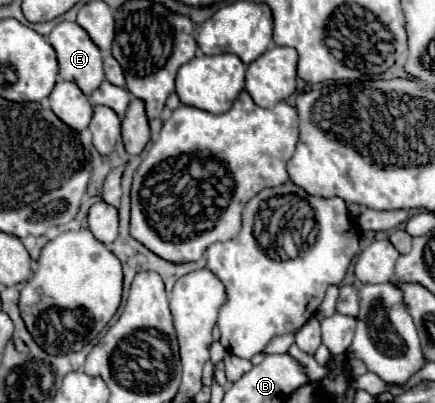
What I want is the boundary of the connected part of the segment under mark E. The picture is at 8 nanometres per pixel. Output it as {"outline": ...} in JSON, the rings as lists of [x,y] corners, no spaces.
{"outline":[[[61,21],[47,39],[57,51],[59,75],[65,81],[77,83],[85,95],[105,81],[101,49],[91,41],[83,27],[71,21]]]}

